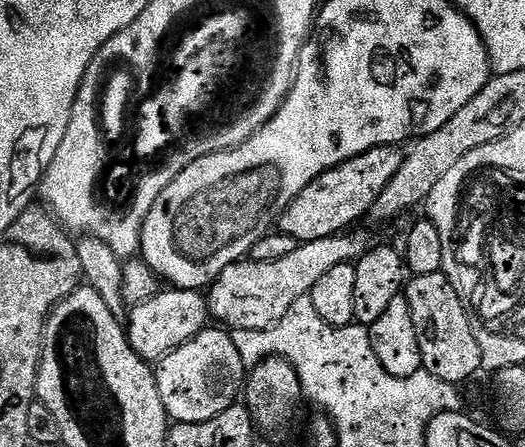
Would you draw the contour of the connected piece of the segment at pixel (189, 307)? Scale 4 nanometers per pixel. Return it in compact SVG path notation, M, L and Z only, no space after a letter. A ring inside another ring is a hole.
M170 287L165 291L159 291L155 293L152 299L133 306L129 310L129 320L124 325L130 339L132 351L136 351L136 355L140 355L143 361L147 363L161 361L163 357L166 357L172 351L176 351L176 347L192 340L200 330L207 328L208 325L208 301L199 290Z

